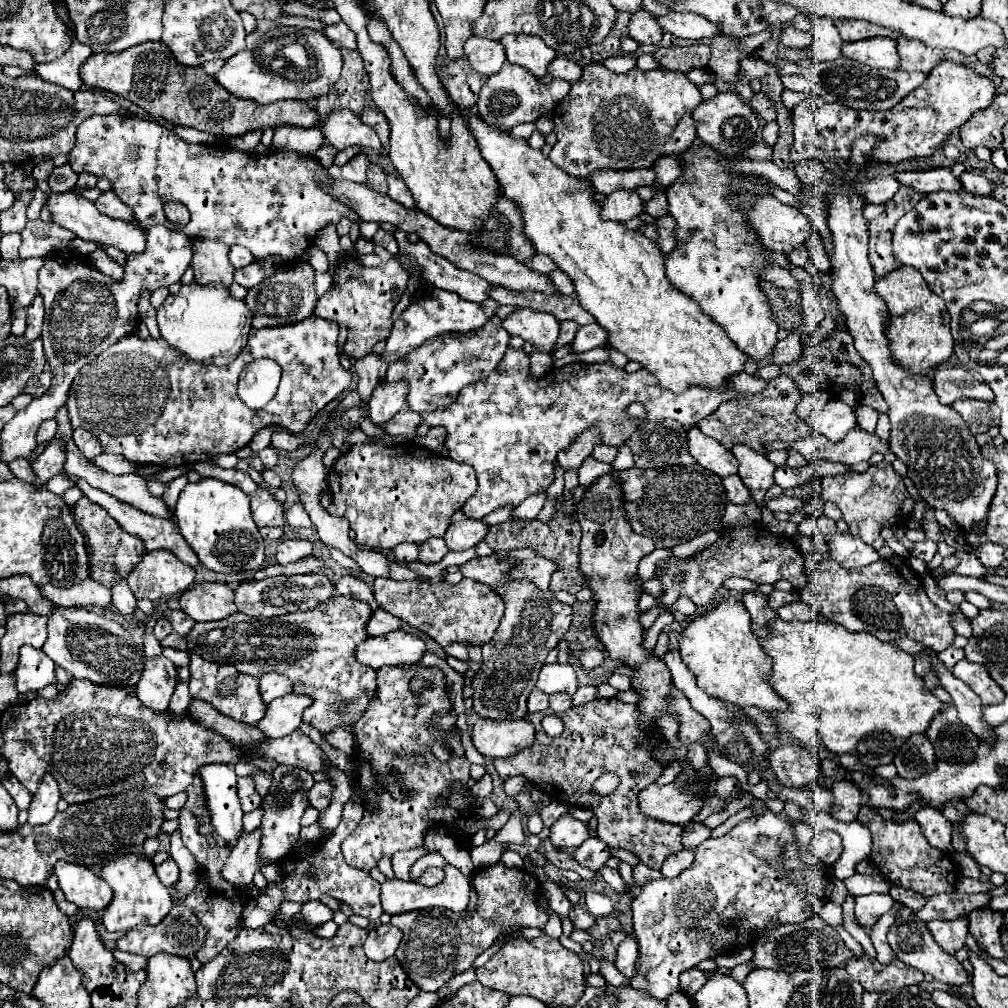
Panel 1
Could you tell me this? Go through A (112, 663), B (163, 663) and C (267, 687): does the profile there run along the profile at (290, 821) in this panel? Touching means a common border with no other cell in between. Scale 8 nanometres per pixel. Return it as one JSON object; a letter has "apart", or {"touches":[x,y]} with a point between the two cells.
{"A":"apart","B":"apart","C":"apart"}

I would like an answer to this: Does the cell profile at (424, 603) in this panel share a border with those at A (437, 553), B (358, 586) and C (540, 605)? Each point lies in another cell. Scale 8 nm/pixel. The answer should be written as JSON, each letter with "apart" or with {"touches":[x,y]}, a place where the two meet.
{"A":"apart","B":{"touches":[374,598]},"C":{"touches":[501,599]}}

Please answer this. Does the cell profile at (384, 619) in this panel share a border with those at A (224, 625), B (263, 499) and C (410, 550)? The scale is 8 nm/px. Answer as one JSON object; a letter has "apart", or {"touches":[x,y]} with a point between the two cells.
{"A":{"touches":[366,623]},"B":"apart","C":"apart"}

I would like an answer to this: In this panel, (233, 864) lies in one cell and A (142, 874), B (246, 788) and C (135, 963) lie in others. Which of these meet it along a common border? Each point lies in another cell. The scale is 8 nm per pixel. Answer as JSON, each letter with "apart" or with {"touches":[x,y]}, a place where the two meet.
{"A":"apart","B":"apart","C":"apart"}

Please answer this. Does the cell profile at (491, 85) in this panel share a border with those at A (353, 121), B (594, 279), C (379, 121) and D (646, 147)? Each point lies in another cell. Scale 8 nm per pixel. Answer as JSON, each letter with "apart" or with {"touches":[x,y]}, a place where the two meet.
{"A":"apart","B":{"touches":[488,123]},"C":"apart","D":{"touches":[561,98]}}

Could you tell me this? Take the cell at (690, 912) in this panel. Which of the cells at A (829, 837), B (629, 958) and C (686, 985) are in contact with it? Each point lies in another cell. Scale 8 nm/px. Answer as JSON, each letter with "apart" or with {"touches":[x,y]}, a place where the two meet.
{"A":{"touches":[824,863]},"B":{"touches":[637,954]},"C":{"touches":[681,974]}}

